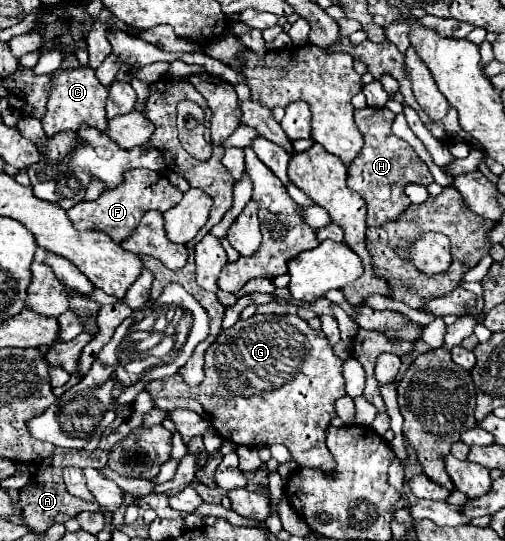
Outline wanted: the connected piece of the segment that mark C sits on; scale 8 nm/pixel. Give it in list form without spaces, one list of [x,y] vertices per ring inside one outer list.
[[[80,66],[78,70],[58,68],[56,72],[52,72],[52,94],[48,96],[46,114],[42,118],[46,136],[54,136],[60,130],[78,130],[82,122],[96,126],[98,130],[106,130],[108,126],[106,110],[104,110],[106,98],[108,98],[108,88],[98,82],[92,68],[84,68],[84,66]]]

